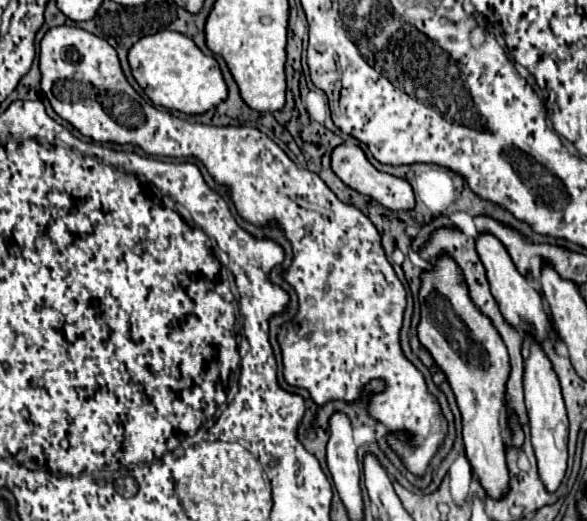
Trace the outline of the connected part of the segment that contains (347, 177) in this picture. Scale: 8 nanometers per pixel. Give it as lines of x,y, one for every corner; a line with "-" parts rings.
342,144
338,148
334,148
332,152
332,170
334,174
350,188
354,188
356,192
364,194
364,196
370,196
374,198
376,202
380,202
384,208
388,210
412,210
416,206
416,200
414,200
414,192
412,192
412,186
404,180
404,178
396,178
392,174
386,174
386,172
380,172
376,170
364,150
358,146
358,144

